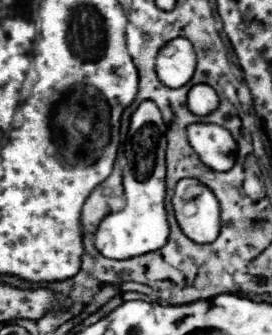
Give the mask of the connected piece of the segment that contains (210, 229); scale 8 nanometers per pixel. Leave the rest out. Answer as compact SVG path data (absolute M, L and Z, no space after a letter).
M195 178L179 180L171 202L175 218L187 238L207 244L219 236L219 202L205 184Z

